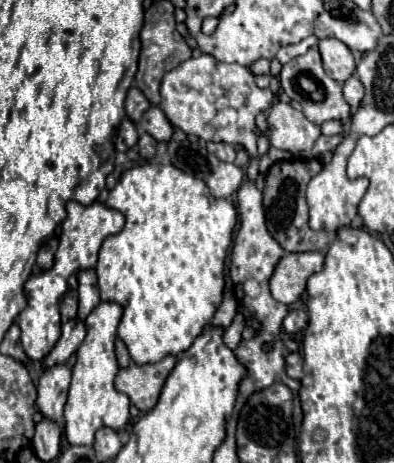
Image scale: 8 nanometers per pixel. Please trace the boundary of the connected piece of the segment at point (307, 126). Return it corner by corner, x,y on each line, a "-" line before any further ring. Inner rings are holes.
275,102
267,114
267,124
271,126
271,146
293,154
311,150
321,136
321,126
309,122
289,102

